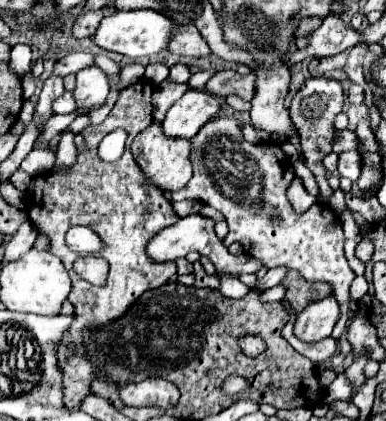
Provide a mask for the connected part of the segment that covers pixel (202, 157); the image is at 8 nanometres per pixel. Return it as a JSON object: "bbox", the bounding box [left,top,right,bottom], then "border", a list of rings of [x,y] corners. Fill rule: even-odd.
{"bbox":[172,116,356,338],"border":[[[216,116],[214,120],[204,124],[198,136],[192,138],[190,158],[194,164],[194,176],[182,190],[172,192],[172,202],[198,198],[204,204],[220,210],[226,216],[230,228],[228,236],[223,239],[224,245],[240,242],[244,250],[250,256],[262,260],[266,268],[296,268],[310,282],[330,282],[340,302],[340,320],[334,326],[332,336],[340,338],[350,318],[354,316],[349,299],[350,286],[356,274],[344,258],[344,234],[334,210],[328,205],[316,203],[308,212],[298,214],[286,198],[286,190],[290,186],[290,180],[294,178],[294,168],[288,162],[286,154],[278,144],[246,142],[234,118]],[[272,206],[280,208],[282,222],[278,226],[270,224]]]}

